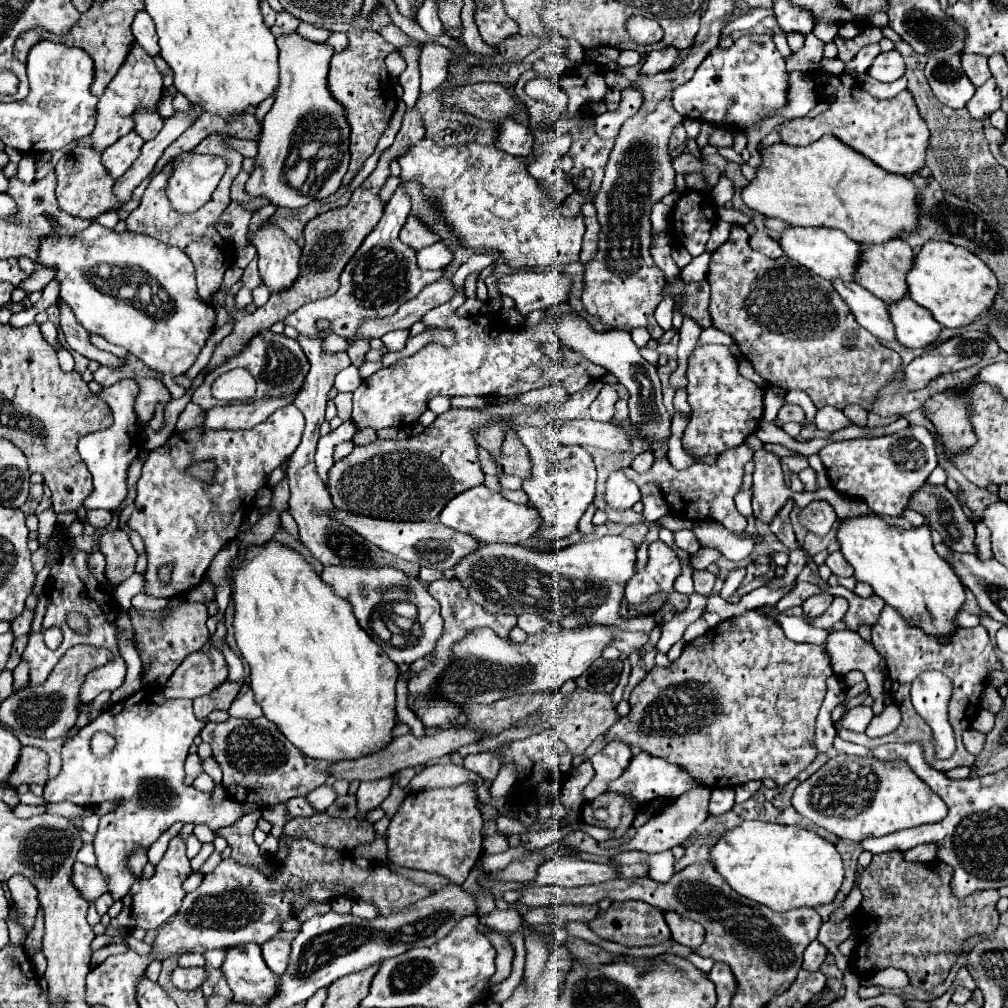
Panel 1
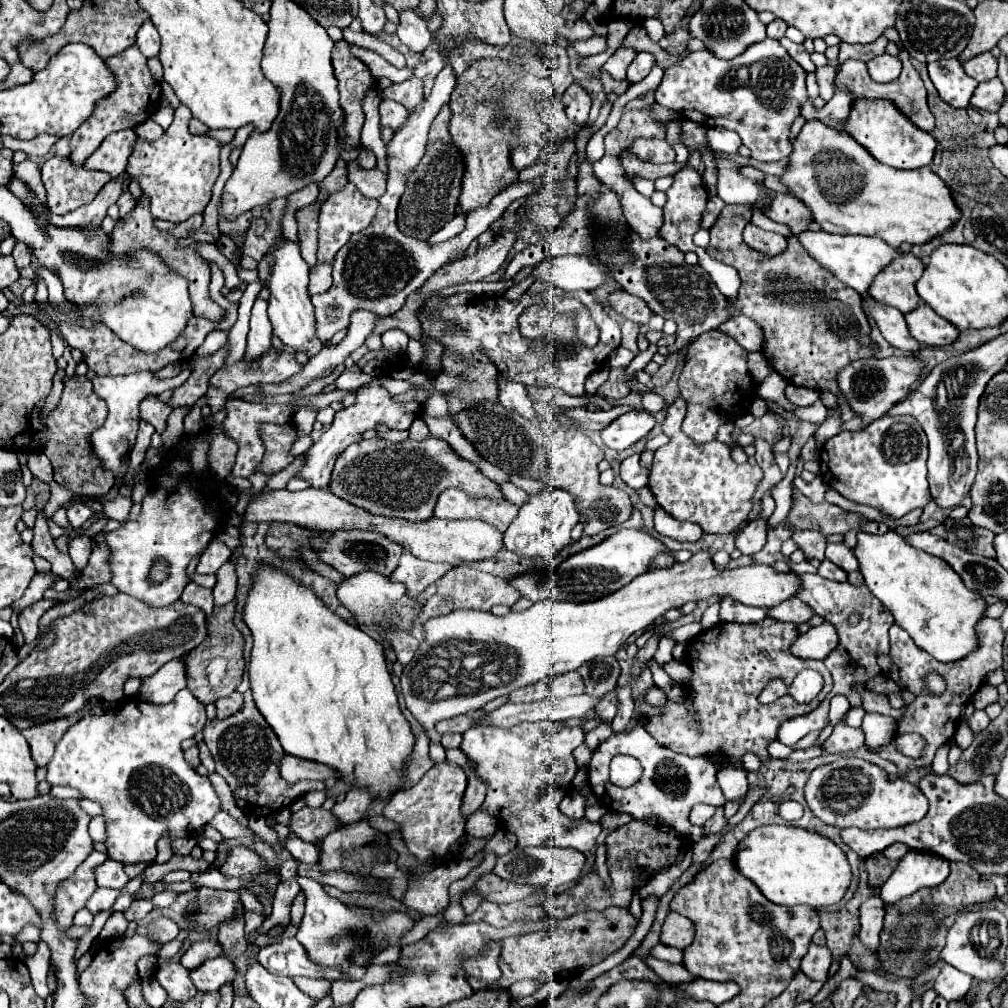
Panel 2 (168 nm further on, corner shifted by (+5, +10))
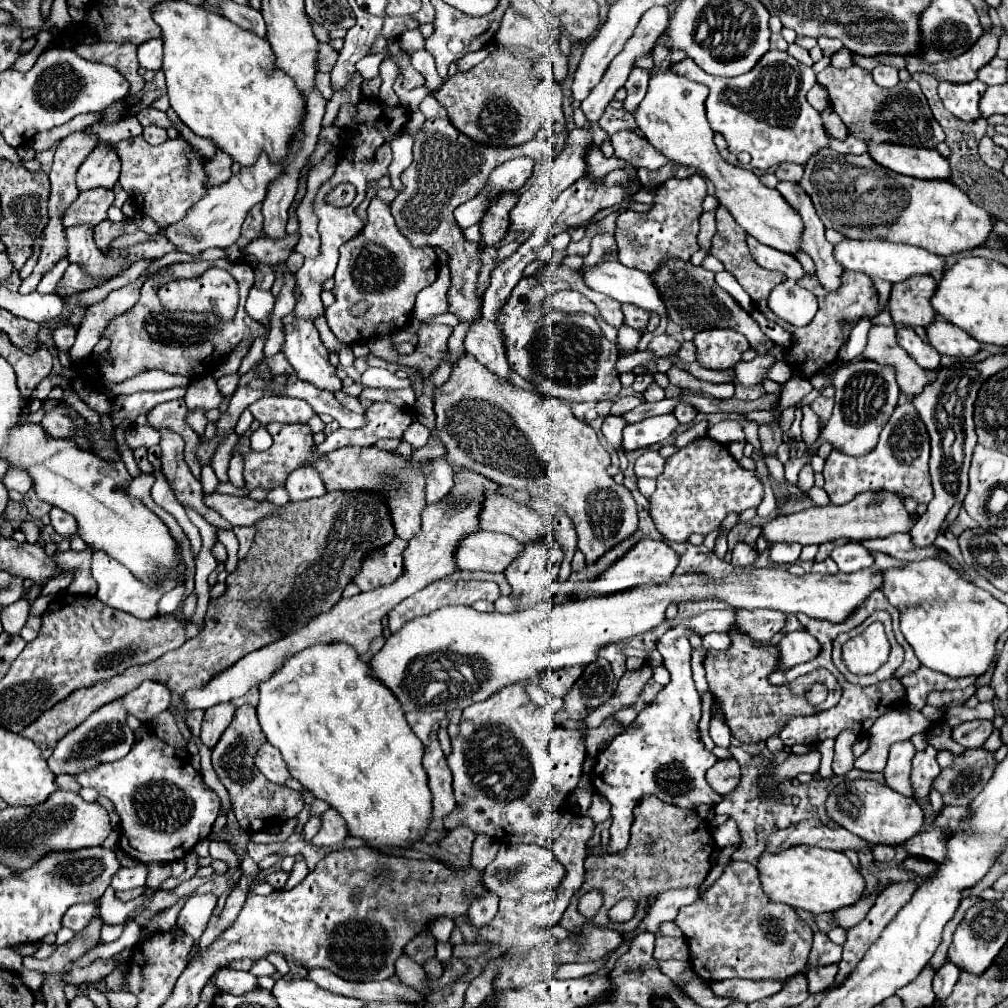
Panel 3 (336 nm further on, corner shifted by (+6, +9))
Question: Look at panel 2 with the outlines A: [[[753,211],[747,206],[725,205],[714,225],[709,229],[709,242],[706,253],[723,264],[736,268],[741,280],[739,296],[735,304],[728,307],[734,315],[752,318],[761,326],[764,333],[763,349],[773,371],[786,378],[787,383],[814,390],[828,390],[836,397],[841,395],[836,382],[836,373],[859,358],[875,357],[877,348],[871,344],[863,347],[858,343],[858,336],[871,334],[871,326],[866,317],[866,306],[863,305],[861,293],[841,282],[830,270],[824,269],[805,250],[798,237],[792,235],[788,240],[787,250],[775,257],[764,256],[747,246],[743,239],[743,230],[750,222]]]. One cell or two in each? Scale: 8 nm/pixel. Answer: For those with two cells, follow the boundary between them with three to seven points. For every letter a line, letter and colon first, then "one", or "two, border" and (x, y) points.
A: one

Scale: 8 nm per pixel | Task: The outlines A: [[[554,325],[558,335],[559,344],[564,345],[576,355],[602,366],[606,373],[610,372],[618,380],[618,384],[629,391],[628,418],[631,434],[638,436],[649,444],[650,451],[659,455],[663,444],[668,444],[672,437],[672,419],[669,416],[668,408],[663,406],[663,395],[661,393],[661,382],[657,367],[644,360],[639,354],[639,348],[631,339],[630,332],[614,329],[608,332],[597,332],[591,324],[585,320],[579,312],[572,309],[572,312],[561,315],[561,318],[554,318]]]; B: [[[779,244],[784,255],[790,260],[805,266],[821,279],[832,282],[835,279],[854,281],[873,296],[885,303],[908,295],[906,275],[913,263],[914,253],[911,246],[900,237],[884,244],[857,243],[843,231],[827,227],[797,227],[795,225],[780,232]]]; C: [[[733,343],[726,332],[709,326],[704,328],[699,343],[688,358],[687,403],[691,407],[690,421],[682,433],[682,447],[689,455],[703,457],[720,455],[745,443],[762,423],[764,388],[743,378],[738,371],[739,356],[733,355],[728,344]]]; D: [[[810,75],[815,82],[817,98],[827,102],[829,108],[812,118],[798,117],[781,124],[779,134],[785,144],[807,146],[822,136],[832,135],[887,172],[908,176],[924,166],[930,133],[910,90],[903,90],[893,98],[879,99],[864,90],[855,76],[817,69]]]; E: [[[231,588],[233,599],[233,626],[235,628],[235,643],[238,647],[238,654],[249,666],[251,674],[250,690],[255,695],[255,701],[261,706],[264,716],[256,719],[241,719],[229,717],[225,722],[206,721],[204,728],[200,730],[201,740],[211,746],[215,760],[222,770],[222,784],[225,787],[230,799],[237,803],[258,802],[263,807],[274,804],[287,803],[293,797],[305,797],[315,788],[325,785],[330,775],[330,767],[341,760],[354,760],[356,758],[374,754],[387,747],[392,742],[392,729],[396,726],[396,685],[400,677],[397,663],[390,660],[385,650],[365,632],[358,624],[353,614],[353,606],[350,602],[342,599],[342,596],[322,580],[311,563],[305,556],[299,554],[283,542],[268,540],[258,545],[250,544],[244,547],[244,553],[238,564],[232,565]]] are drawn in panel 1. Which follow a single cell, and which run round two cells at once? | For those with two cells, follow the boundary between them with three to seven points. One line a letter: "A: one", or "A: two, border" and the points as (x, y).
A: one
B: two, border (859, 243), (859, 258), (853, 271), (854, 280)
C: two, border (698, 345), (703, 343), (727, 345)
D: one
E: two, border (264, 714), (302, 753), (313, 758), (332, 760), (334, 762)

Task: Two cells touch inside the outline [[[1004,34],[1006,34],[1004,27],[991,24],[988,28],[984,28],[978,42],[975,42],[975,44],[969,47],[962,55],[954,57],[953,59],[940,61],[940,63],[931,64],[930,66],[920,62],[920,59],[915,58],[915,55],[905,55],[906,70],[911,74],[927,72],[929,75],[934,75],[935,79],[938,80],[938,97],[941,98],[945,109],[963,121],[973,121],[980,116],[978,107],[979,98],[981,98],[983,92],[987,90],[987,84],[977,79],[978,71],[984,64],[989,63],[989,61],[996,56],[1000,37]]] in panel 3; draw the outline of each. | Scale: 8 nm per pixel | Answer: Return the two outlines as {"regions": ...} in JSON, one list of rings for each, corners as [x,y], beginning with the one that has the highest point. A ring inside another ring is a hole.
{"regions":[[[[991,24],[984,28],[978,42],[969,47],[959,57],[946,59],[930,66],[920,62],[915,55],[905,55],[906,70],[911,73],[927,72],[937,80],[968,83],[977,79],[978,71],[996,56],[1001,35],[1006,34],[1004,27]]],[[[975,79],[968,83],[938,80],[937,93],[945,109],[963,121],[973,121],[980,116],[979,98],[987,84]]]]}

